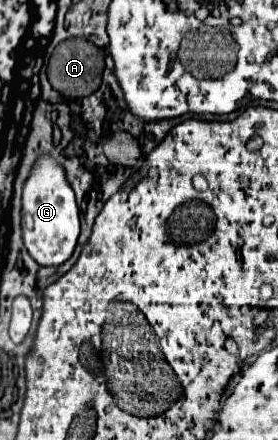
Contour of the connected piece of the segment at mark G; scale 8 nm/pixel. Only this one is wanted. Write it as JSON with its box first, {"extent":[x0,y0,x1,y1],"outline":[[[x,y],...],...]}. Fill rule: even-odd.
{"extent":[22,156,80,266],"outline":[[[42,156],[30,172],[30,178],[24,184],[22,196],[22,234],[24,246],[28,248],[30,256],[40,266],[60,266],[64,264],[74,248],[80,234],[80,212],[76,206],[74,190],[70,188],[64,168],[54,162],[50,156]]]}

